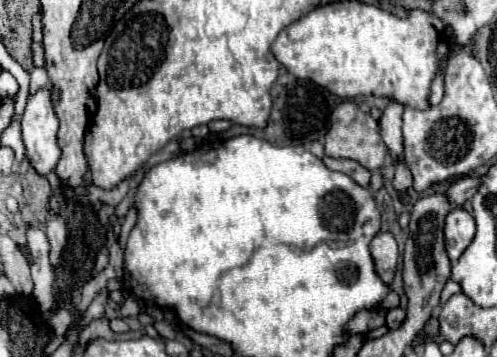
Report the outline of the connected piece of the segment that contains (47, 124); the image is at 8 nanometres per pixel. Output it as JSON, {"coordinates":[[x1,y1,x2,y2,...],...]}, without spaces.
{"coordinates":[[40,88,28,98,26,112,22,116,22,140,26,146,26,158,40,176,48,176,60,158,56,142,58,118,50,102,50,90]]}

